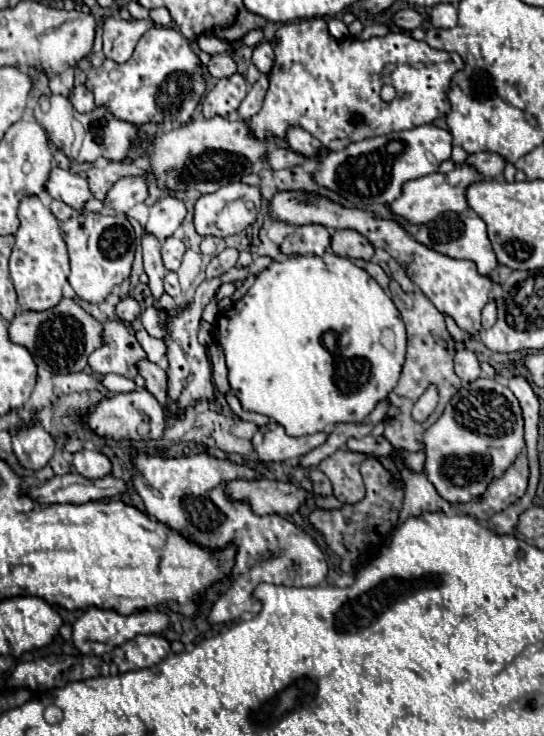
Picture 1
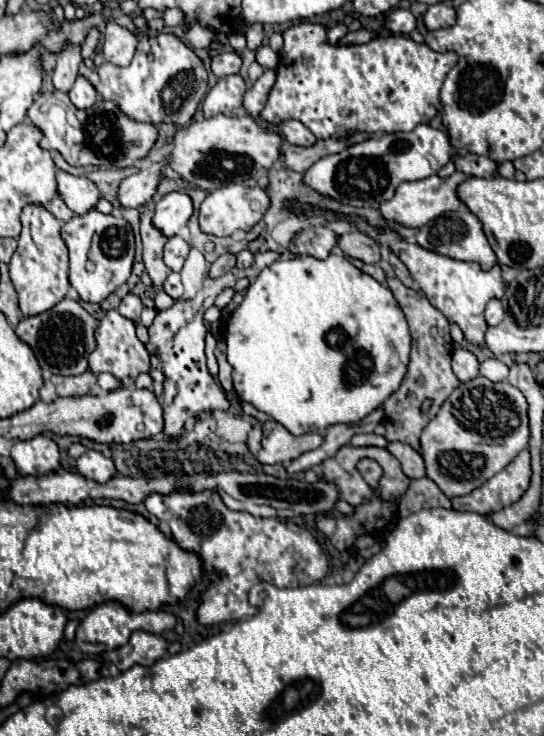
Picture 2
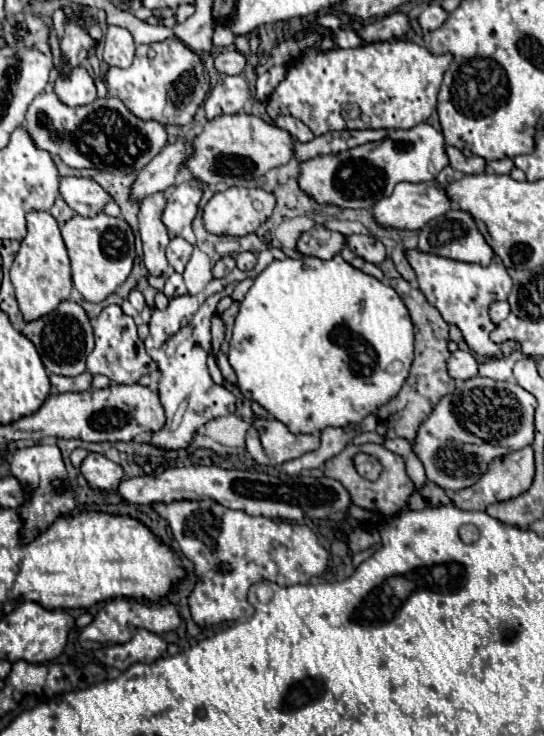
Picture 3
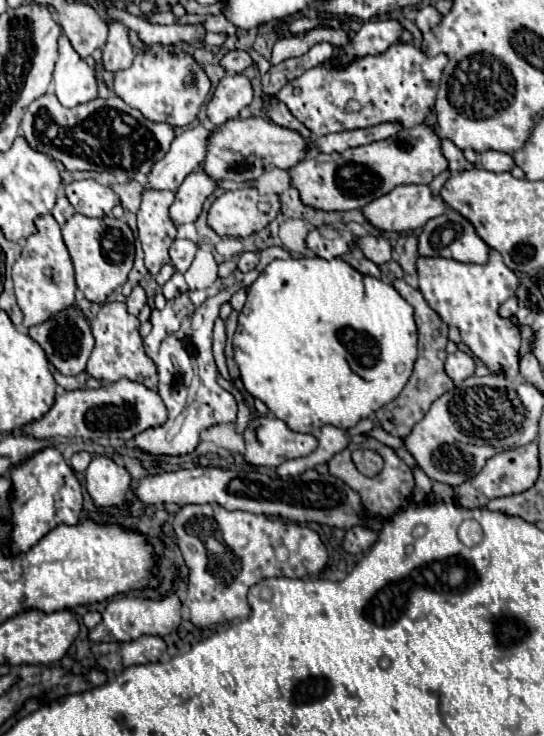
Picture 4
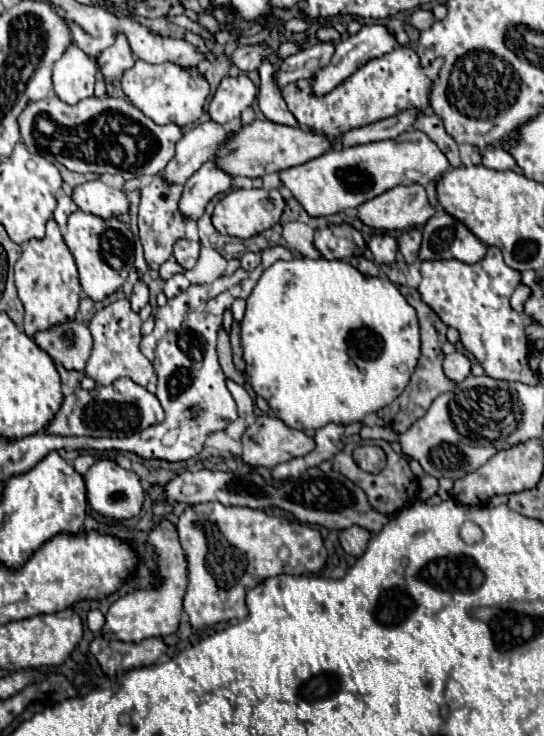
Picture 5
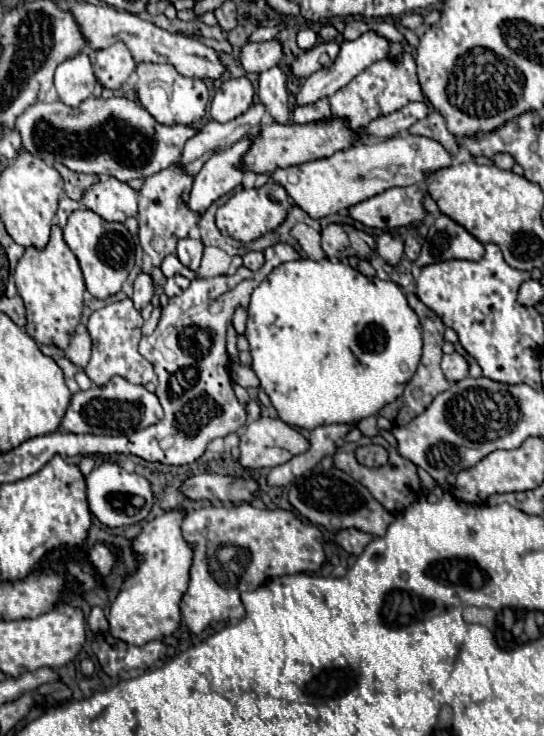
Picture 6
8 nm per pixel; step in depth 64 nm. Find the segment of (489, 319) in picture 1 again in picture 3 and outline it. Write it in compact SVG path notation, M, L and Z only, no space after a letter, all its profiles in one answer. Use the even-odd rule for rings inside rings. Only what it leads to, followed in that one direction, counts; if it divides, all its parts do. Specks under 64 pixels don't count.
M494 302L490 306L490 318L494 322L502 322L508 316L508 312L510 312L510 304L508 302Z

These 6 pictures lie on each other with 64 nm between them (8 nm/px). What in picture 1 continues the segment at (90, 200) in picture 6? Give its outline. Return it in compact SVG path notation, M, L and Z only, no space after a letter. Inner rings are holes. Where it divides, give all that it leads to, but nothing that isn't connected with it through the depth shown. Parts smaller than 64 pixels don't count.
M52 168L46 190L52 198L66 202L70 208L80 210L80 212L84 210L86 202L92 198L88 182L82 176L62 170L62 168Z

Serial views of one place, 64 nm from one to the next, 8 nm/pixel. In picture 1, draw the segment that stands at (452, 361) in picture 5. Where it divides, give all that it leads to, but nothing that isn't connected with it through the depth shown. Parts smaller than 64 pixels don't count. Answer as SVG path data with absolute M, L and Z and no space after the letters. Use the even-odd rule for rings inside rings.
M466 348L456 352L456 356L454 356L454 372L456 372L456 376L460 380L474 382L480 376L480 364L478 364L476 354L466 350Z

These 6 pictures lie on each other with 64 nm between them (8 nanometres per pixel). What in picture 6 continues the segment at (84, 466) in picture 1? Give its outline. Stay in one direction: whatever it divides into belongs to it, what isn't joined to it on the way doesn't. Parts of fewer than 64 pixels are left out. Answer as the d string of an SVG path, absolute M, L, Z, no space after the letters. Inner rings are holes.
M112 462L94 468L86 478L86 486L88 486L88 504L92 514L108 528L140 524L142 520L148 518L154 506L154 492L150 482L140 474L128 474L124 468Z

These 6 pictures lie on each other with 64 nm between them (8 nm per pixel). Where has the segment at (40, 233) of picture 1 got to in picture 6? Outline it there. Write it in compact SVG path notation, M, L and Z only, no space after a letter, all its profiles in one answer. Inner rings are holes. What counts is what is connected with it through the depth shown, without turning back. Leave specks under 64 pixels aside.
M54 224L50 242L44 250L26 248L24 256L20 258L16 266L16 288L20 298L26 306L26 332L38 342L38 344L52 344L60 350L68 348L84 310L84 276L78 264L78 258L68 248L68 244L62 238L62 230Z

